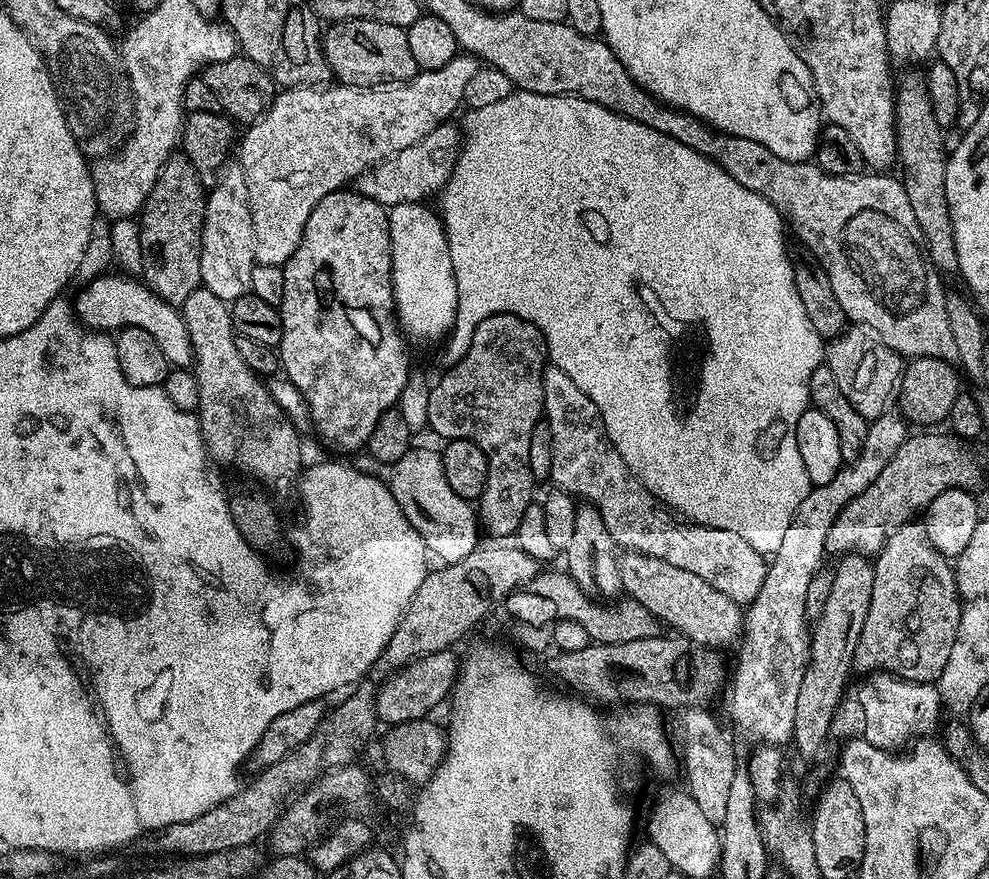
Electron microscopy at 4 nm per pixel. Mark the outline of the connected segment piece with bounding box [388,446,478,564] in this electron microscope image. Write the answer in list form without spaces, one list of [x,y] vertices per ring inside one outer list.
[[[413,446],[393,466],[392,485],[388,488],[414,530],[422,534],[429,553],[435,559],[436,556],[440,559],[437,561],[453,564],[473,552],[478,546],[478,512],[469,501],[458,498],[458,494],[450,490],[450,482],[446,482],[446,473],[442,470],[440,452],[437,449]]]

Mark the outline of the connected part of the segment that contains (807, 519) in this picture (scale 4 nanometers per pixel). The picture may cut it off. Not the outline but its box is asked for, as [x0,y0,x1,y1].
[728,414,910,746]

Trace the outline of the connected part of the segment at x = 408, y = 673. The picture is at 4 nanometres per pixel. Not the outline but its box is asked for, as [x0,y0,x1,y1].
[375,651,458,726]

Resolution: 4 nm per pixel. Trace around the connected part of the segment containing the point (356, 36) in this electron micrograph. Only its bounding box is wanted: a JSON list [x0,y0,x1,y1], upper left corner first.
[323,20,418,84]

